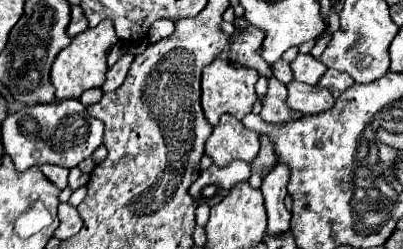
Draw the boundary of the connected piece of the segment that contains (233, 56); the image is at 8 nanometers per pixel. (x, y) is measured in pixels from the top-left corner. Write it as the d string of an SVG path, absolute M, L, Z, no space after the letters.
M254 25L236 29L228 41L226 59L236 67L252 67L264 77L273 77L269 64L258 53L262 41L264 41L264 31Z

